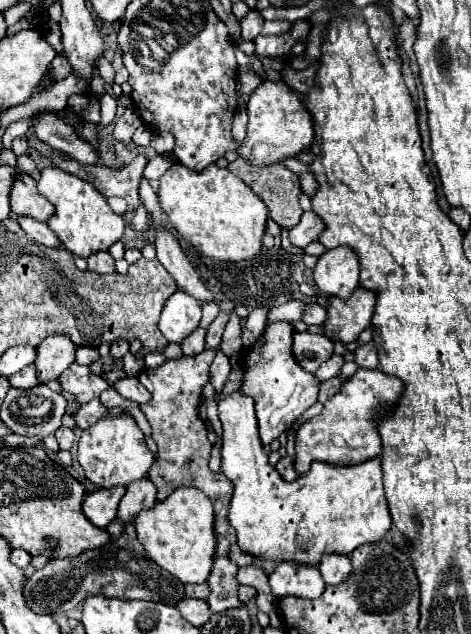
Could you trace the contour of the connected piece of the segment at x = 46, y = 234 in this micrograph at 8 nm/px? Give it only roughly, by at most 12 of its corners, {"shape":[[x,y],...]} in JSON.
{"shape":[[19,217],[23,231],[45,247],[61,247],[59,237],[47,223]]}

